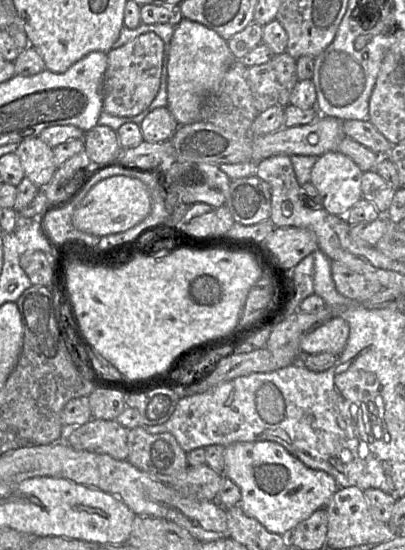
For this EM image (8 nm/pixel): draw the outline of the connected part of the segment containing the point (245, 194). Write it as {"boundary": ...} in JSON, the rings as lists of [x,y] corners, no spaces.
{"boundary":[[[256,175],[231,180],[224,205],[237,223],[253,225],[267,220],[271,214],[269,184]]]}

